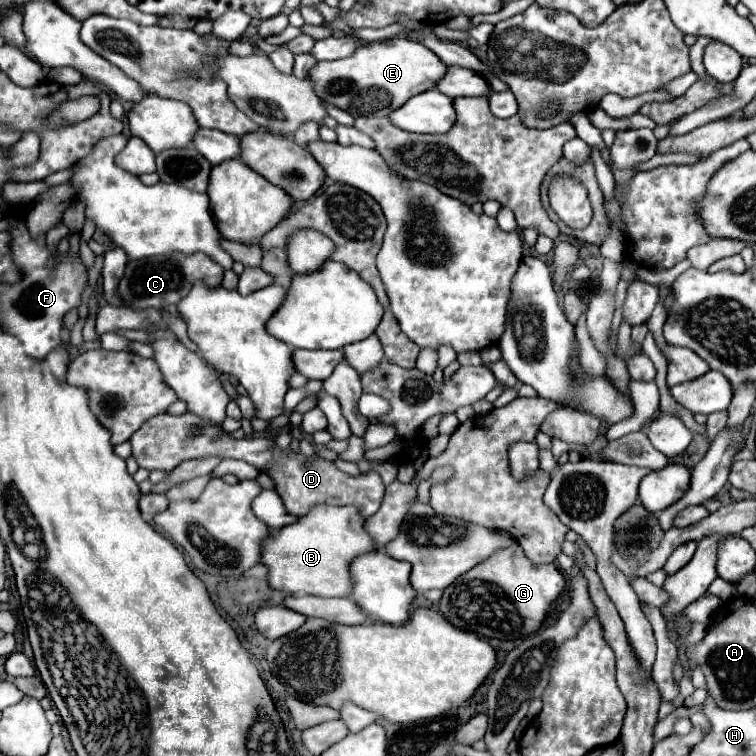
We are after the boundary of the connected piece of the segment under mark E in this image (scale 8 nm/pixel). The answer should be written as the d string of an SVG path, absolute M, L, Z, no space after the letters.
M396 37L384 43L370 43L358 47L352 57L338 61L318 61L308 79L314 83L316 95L352 117L376 117L390 115L394 109L404 105L410 97L432 89L438 79L444 77L446 65L422 43L406 37Z

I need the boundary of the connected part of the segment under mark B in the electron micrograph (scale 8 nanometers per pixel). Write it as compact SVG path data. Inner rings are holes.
M316 505L308 515L298 517L296 523L282 527L278 533L270 533L262 543L262 563L268 567L268 585L272 589L284 591L288 595L318 595L318 597L348 597L352 589L348 563L366 553L374 551L374 541L364 533L364 519L354 507L334 507L334 505Z

